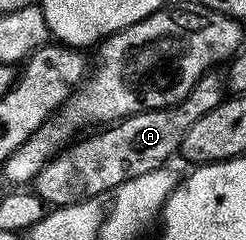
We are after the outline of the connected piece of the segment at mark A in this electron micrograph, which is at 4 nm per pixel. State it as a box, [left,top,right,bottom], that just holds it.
[31,69,227,208]

